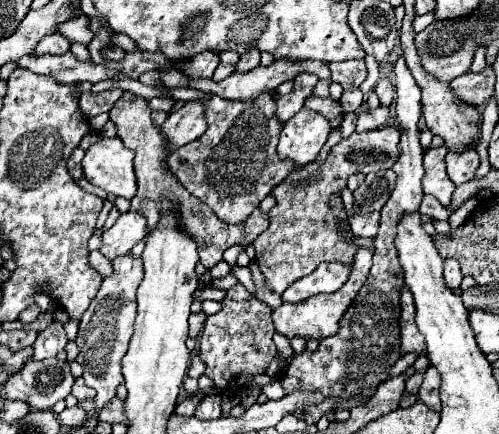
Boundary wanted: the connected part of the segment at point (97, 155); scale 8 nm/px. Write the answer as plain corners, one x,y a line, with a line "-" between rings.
120,137
106,139
90,145
82,161
84,177
116,197
132,199
136,195
136,175
132,167
132,151
124,147

